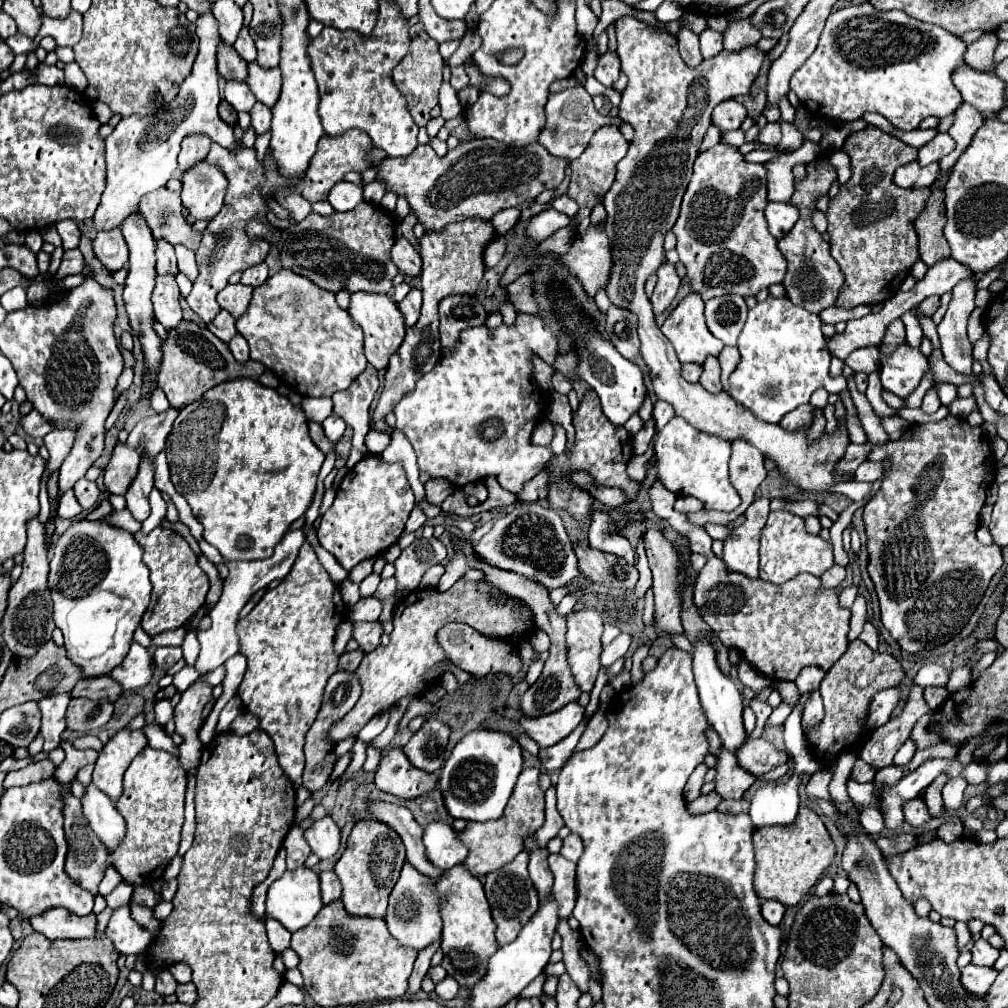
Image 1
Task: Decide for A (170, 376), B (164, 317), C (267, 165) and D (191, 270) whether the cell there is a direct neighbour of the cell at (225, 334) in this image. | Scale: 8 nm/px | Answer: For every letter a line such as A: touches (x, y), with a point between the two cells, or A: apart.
A: touches (215, 335)
B: apart
C: touches (214, 316)
D: apart

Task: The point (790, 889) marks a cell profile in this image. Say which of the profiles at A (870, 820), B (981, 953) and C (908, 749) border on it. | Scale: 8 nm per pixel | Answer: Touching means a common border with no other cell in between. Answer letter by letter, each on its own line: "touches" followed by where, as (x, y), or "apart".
A: apart
B: apart
C: apart

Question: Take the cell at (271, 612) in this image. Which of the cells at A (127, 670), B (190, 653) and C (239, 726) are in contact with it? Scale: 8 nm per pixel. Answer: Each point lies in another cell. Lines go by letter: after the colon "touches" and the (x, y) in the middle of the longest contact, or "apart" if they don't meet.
A: apart
B: apart
C: touches (254, 715)

